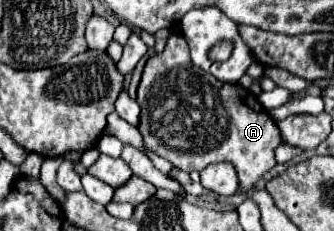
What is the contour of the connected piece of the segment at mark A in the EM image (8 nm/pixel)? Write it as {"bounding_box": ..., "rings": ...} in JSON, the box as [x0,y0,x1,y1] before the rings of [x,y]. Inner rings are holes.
{"bounding_box":[137,35,281,193],"rings":[[[171,35],[165,49],[147,59],[143,77],[137,91],[137,103],[141,105],[141,125],[139,131],[145,139],[145,147],[165,157],[173,167],[181,171],[203,171],[211,163],[227,161],[235,167],[239,187],[237,193],[251,189],[259,177],[275,167],[273,149],[281,143],[279,129],[275,121],[261,107],[259,99],[251,95],[249,89],[243,89],[237,83],[221,83],[203,69],[191,65],[189,47],[181,35]]]}

